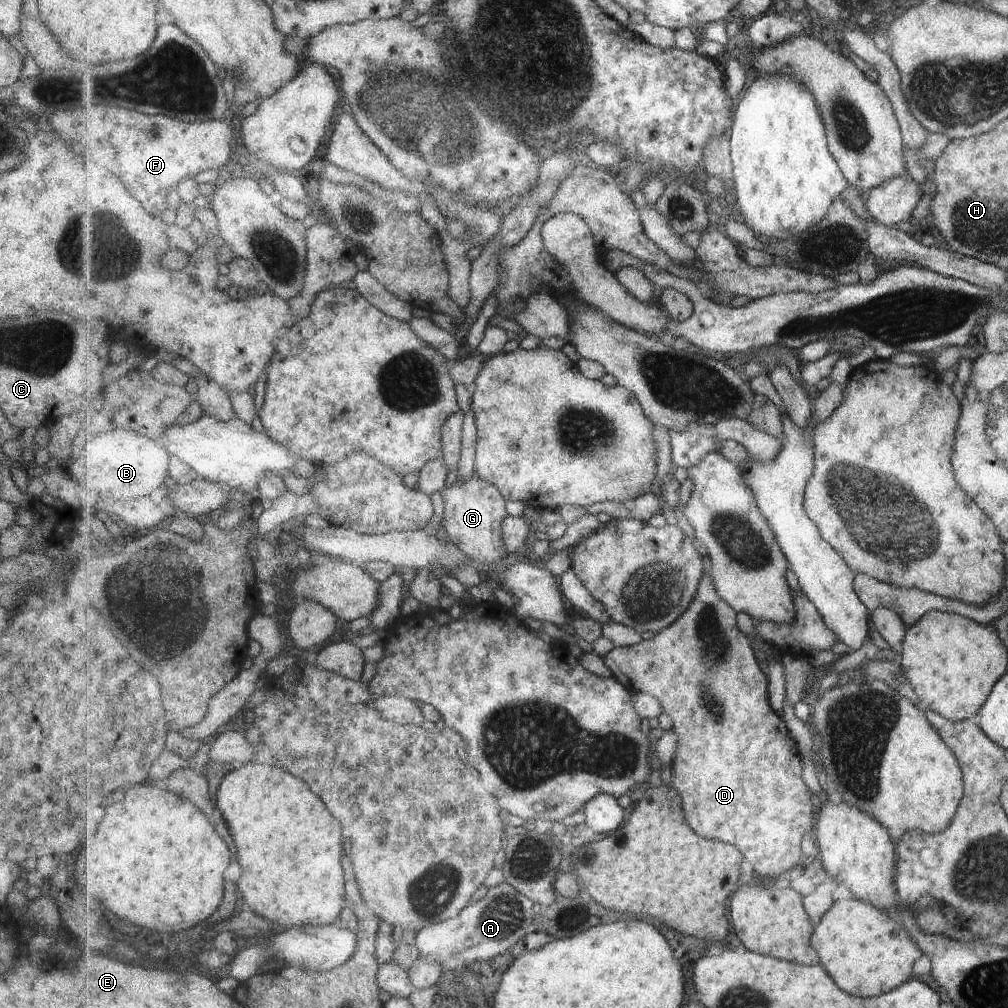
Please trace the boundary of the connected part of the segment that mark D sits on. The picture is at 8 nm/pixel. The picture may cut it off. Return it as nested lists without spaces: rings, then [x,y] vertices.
[[[704,573],[696,598],[693,599],[688,610],[671,627],[667,627],[664,631],[659,631],[653,638],[641,641],[639,644],[614,647],[603,657],[605,664],[611,669],[613,677],[620,681],[621,684],[624,684],[629,692],[636,694],[642,692],[659,698],[665,714],[671,716],[671,720],[675,724],[673,728],[675,728],[677,738],[679,738],[679,746],[677,746],[675,760],[673,760],[673,772],[675,772],[673,786],[677,788],[677,792],[683,798],[685,816],[687,816],[691,828],[703,838],[715,838],[715,840],[723,840],[727,844],[737,846],[743,852],[745,860],[751,862],[751,866],[755,866],[755,872],[759,876],[763,876],[763,881],[769,880],[769,876],[771,876],[769,882],[784,881],[785,872],[793,870],[803,858],[801,842],[803,842],[805,834],[809,834],[813,830],[813,826],[815,826],[815,820],[813,820],[813,812],[815,810],[813,810],[809,788],[807,788],[807,784],[803,780],[803,762],[801,762],[802,758],[799,756],[799,750],[797,750],[797,742],[791,738],[791,732],[789,732],[785,720],[779,718],[773,712],[773,708],[771,708],[769,696],[767,696],[769,680],[767,680],[767,675],[763,674],[763,670],[759,668],[759,660],[757,660],[755,650],[753,650],[753,640],[744,632],[741,632],[738,626],[738,612],[717,592],[712,576],[709,573]]]

